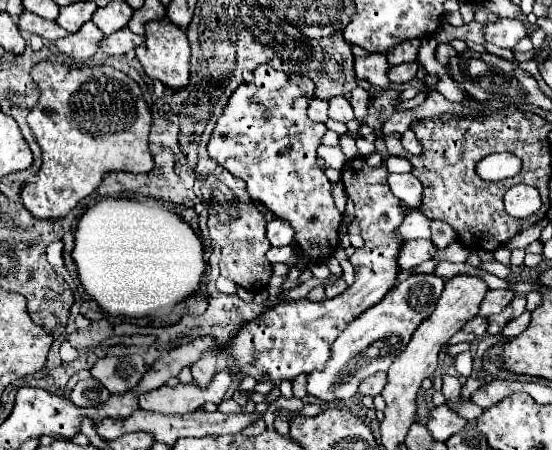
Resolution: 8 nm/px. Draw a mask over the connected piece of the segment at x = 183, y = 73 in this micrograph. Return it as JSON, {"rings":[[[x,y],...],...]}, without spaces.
{"rings":[[[167,18],[153,20],[153,22],[145,24],[145,42],[139,48],[135,48],[135,52],[137,52],[137,60],[141,62],[147,76],[161,80],[165,86],[175,88],[175,90],[189,84],[191,48],[187,42],[187,34],[179,26],[171,24]]]}

